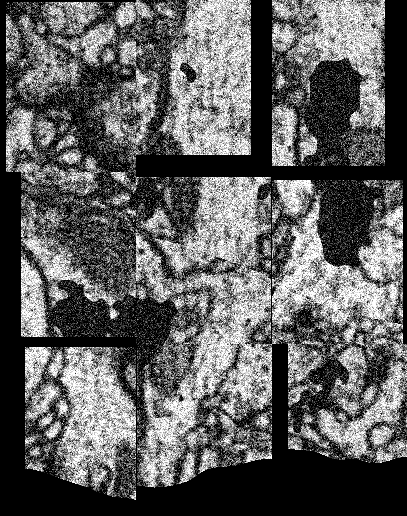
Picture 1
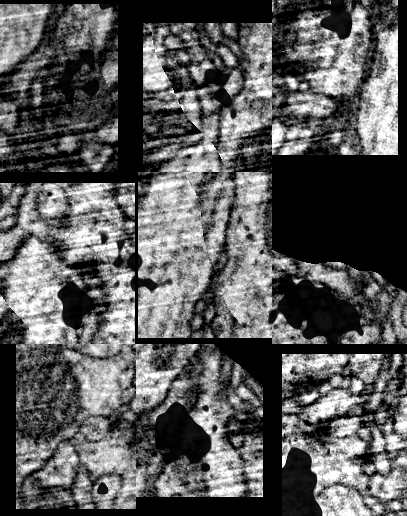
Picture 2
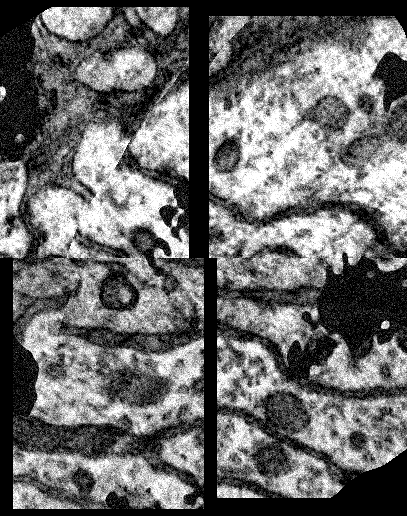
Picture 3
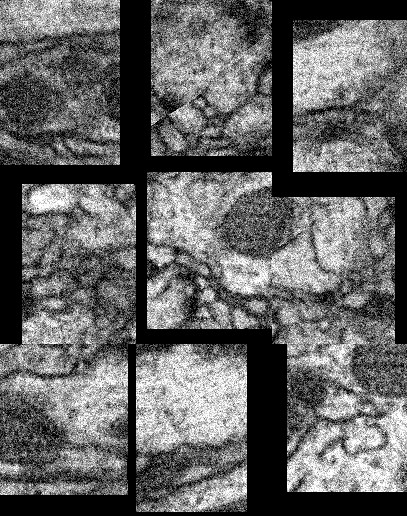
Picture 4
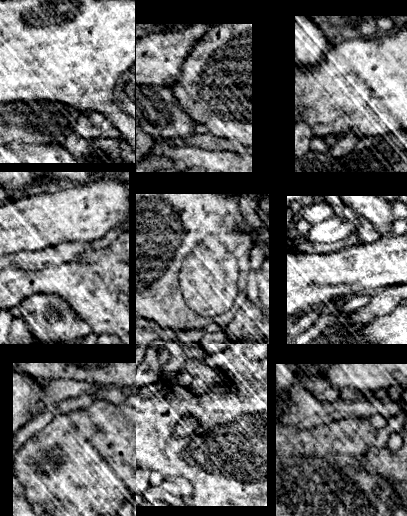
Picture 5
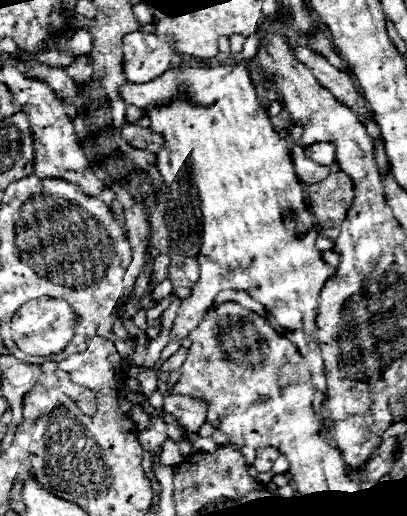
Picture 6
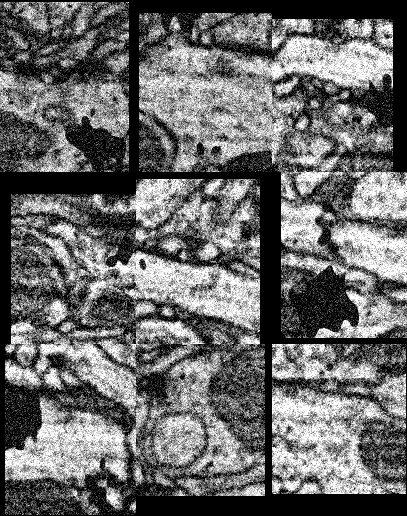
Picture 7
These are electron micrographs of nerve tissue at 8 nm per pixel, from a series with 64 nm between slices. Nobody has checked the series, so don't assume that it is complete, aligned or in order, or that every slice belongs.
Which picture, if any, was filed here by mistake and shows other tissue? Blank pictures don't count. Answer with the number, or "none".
3

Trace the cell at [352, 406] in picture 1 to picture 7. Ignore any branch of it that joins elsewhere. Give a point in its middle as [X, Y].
[30, 10]

